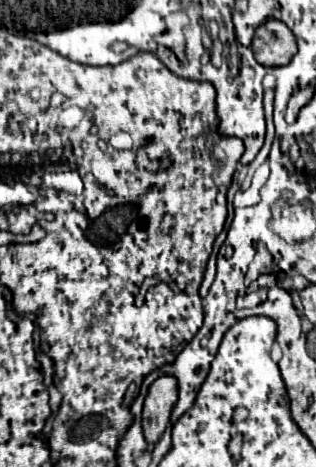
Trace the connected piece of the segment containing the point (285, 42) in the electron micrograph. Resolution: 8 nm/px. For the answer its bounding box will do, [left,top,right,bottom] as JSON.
[252,19,296,67]

